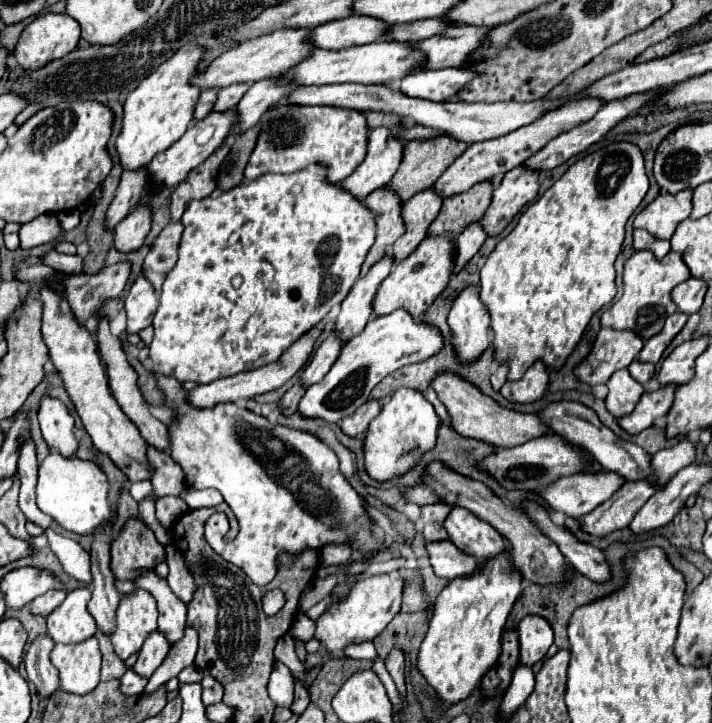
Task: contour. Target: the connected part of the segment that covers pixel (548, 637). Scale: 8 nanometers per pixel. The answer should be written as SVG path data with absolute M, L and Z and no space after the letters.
M525 617L519 623L519 641L519 665L533 667L545 657L547 649L553 645L553 629L547 625L547 621L543 621L543 617Z

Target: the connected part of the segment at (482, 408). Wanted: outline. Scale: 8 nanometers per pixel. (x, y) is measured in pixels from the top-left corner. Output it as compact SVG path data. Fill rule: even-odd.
M449 373L437 375L433 381L433 389L439 395L439 399L443 401L443 405L447 407L453 429L463 437L479 439L479 441L485 441L495 447L515 447L515 445L525 443L527 439L551 433L549 427L539 419L539 415L527 415L527 413L503 409L491 397L483 395L475 385L471 385L469 381L463 381L457 375L449 375Z

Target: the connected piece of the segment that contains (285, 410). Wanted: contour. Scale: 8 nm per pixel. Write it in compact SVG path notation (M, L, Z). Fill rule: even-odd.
M301 383L293 385L293 387L281 397L281 413L283 413L283 415L293 415L293 413L297 411L297 405L299 405L303 393L305 393L305 387L303 387Z

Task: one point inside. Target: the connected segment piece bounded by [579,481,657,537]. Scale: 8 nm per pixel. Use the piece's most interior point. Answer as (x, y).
(616, 513)

